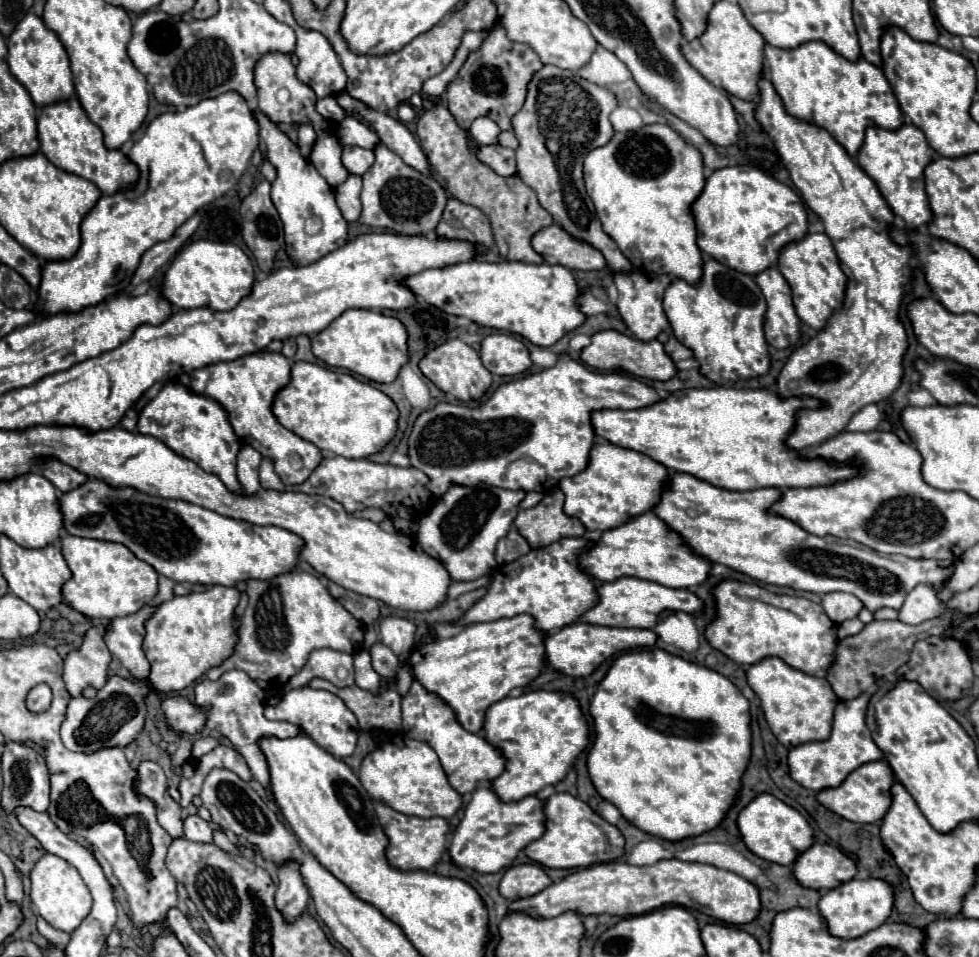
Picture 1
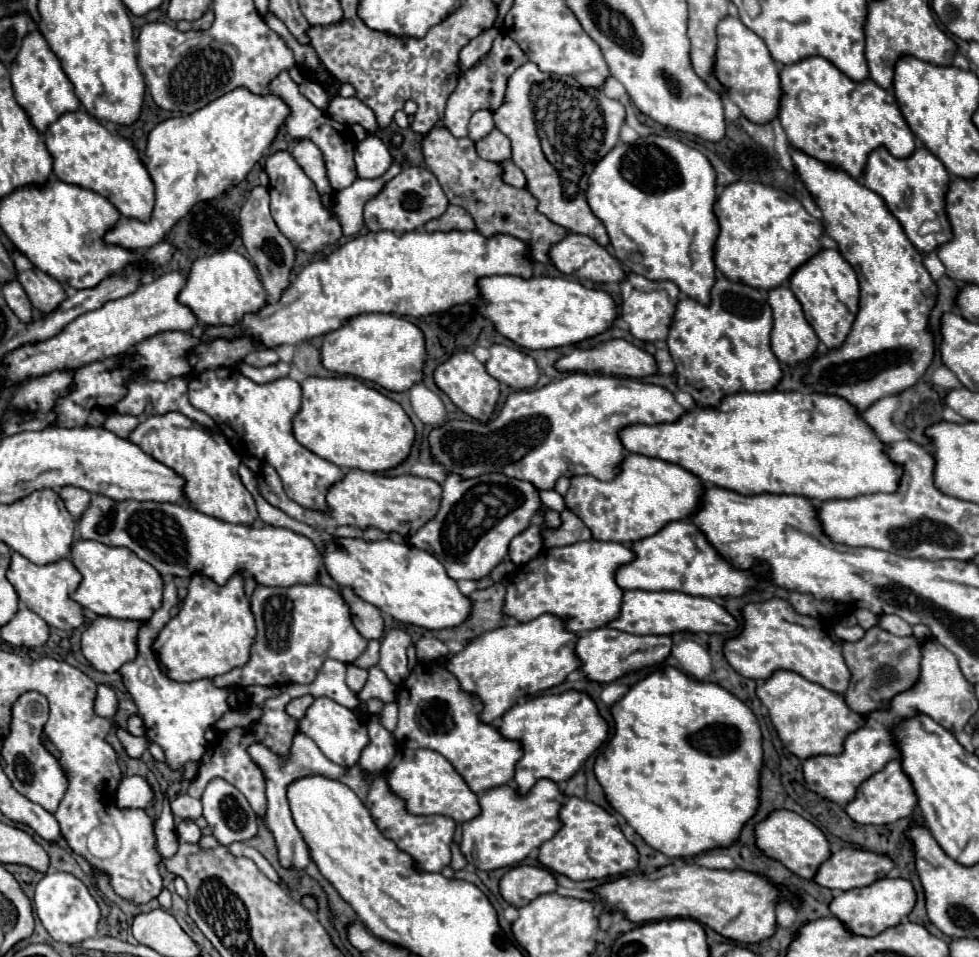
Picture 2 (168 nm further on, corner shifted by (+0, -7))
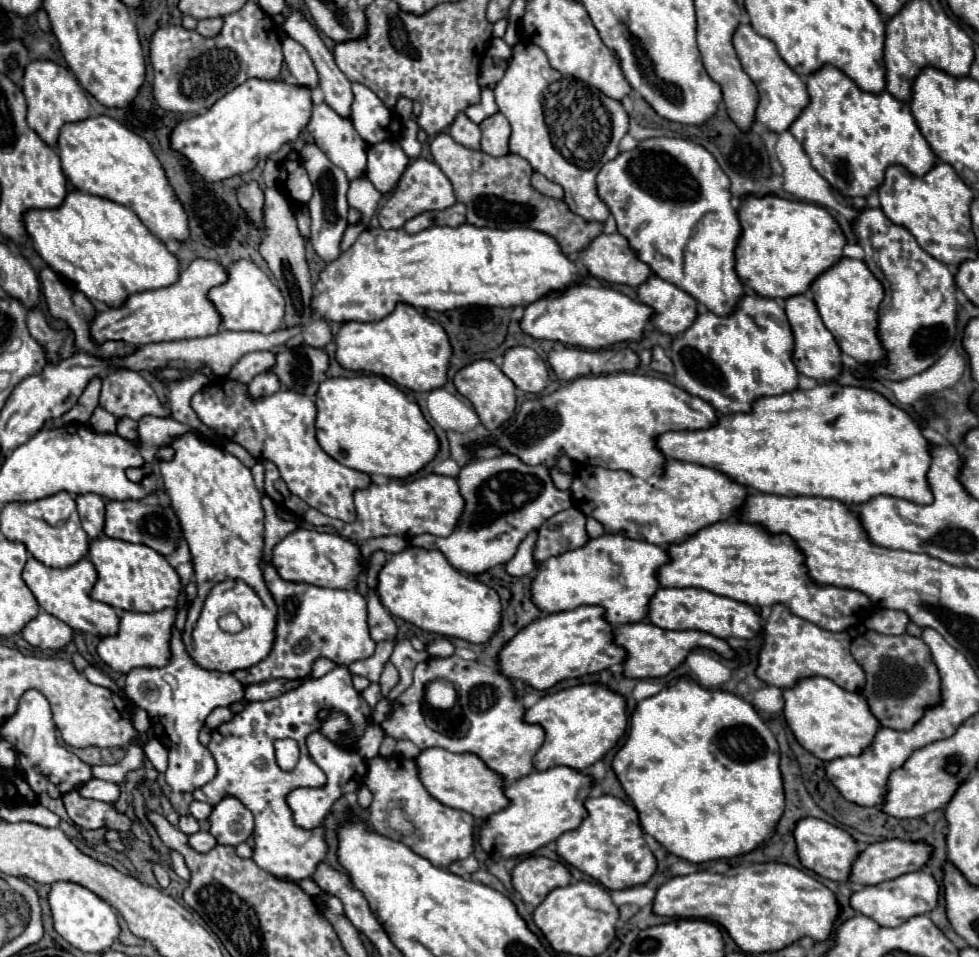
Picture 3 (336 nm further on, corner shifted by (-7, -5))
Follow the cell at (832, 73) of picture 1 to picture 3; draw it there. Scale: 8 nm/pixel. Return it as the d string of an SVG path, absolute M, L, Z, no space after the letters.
M824 65L820 71L808 75L806 85L810 93L810 105L792 123L790 131L802 143L806 155L812 161L812 167L832 185L832 189L836 189L844 197L868 197L884 183L884 173L890 165L902 165L912 175L926 175L936 165L938 159L922 137L906 101L900 103L888 91L880 95L866 93L858 89L858 85L850 77L846 77L832 65Z

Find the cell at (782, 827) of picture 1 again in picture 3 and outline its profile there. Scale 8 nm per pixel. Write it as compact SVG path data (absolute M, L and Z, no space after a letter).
M806 817L796 825L794 837L796 837L796 845L798 845L800 863L806 869L810 869L810 871L814 871L814 873L818 873L820 877L826 877L826 879L848 881L848 875L852 871L852 863L856 861L856 855L860 855L860 849L858 849L856 841L852 839L850 833L846 833L844 829L830 825L822 819Z

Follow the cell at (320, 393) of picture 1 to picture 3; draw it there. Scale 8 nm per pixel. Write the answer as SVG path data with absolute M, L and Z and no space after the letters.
M378 375L326 379L316 395L316 437L320 447L338 463L368 475L404 479L430 463L438 449L438 437L424 419L416 401L410 401L396 385Z

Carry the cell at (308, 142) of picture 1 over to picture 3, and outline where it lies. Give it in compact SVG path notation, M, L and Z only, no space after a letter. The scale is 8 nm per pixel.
M304 145L304 149L300 151L300 161L304 165L304 169L308 171L308 177L314 185L314 195L310 199L310 217L312 217L312 235L310 235L310 243L314 247L314 251L318 253L318 257L324 259L324 263L332 263L338 255L340 255L340 241L342 235L348 227L346 215L348 215L348 201L346 201L346 191L348 191L348 179L344 175L344 171L336 165L330 163L330 159L314 145Z

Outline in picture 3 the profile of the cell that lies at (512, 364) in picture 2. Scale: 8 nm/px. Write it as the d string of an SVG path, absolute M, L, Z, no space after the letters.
M512 347L504 353L502 373L526 393L540 393L548 383L548 367L530 347Z

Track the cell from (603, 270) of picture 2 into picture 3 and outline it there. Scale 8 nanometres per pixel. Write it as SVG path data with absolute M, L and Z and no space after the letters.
M620 233L598 235L590 247L582 251L580 261L590 275L630 287L642 285L652 275L650 267L638 259L628 239Z

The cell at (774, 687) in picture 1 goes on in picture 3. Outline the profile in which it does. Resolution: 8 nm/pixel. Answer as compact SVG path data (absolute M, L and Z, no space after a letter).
M808 677L808 679L800 679L796 683L796 687L792 689L784 689L784 717L788 727L792 729L794 737L798 739L798 743L810 751L812 755L816 755L822 761L832 761L838 757L846 757L846 755L860 755L866 747L872 745L872 739L876 735L876 731L880 729L878 719L872 715L868 701L860 695L860 693L850 693L842 687L838 687L836 683L832 683L826 677Z

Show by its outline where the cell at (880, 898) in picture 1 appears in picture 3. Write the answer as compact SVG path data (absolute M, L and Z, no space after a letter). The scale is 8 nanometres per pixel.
M914 871L900 875L892 881L884 881L878 885L870 885L862 891L856 891L850 899L850 905L862 915L874 919L882 927L898 927L914 915L926 915L934 911L938 907L938 899L940 899L940 887L936 879L926 871Z

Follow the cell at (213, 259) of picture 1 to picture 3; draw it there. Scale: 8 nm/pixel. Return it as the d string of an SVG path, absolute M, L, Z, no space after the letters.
M240 259L228 267L228 281L210 291L210 299L222 315L222 327L228 331L252 331L272 333L282 327L284 319L284 295L274 281L260 271L252 261Z

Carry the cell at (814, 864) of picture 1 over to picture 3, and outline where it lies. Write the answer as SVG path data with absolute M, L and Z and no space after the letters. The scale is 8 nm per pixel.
M886 839L886 841L878 841L868 845L860 857L854 861L852 865L852 875L850 881L852 883L862 883L862 885L878 885L890 879L896 879L904 873L912 873L912 871L920 871L928 859L932 857L934 847L924 843L924 841L904 841L904 839Z

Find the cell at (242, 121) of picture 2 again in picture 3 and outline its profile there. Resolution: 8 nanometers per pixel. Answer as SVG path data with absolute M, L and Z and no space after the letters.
M248 79L218 99L206 113L178 123L170 135L170 143L176 151L188 157L192 169L208 183L222 181L232 175L248 173L256 167L260 159L258 155L270 155L284 143L294 141L308 125L310 113L310 87L292 85L282 79Z

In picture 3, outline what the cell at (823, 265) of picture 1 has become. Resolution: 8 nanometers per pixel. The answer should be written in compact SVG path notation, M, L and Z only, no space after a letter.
M842 259L812 283L810 293L826 329L834 335L842 353L866 365L886 363L886 351L878 337L878 305L884 299L884 287L880 287L880 281L864 261Z

